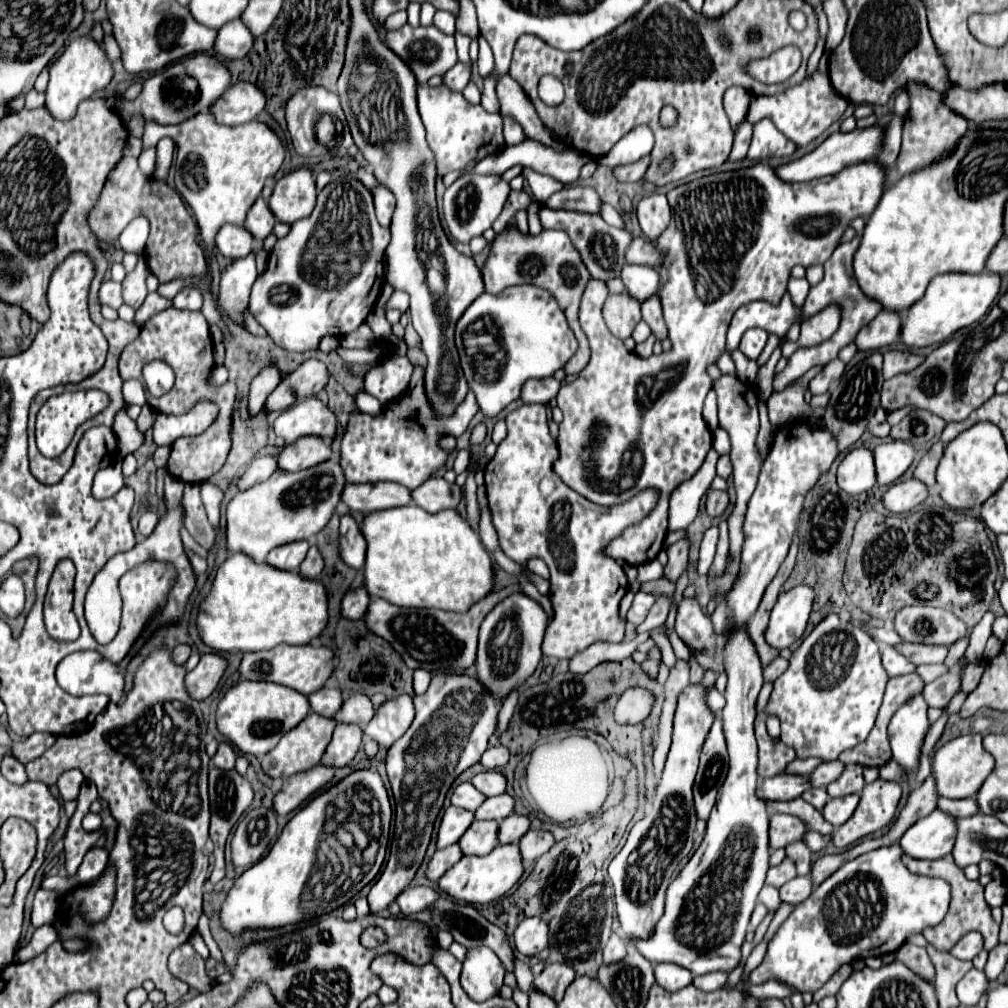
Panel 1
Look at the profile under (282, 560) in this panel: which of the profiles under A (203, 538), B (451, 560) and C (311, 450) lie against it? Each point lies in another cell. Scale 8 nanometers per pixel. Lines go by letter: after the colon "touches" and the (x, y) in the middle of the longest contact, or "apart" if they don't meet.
A: apart
B: apart
C: apart

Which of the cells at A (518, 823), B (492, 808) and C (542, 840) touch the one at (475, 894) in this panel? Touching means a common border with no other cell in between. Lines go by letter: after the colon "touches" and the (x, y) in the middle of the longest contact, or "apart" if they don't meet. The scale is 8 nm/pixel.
A: touches (508, 843)
B: apart
C: touches (520, 850)

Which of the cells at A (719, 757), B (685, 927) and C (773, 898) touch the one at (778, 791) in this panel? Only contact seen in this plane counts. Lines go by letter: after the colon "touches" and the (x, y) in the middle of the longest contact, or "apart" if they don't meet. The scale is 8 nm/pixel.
A: apart
B: touches (758, 794)
C: apart

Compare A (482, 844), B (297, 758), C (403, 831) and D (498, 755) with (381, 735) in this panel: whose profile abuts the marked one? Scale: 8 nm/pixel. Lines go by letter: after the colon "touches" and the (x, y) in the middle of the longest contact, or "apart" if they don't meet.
A: apart
B: apart
C: touches (408, 728)
D: apart

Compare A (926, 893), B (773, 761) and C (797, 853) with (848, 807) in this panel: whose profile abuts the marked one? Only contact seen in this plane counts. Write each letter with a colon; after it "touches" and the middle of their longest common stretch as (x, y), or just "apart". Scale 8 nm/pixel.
A: apart
B: apart
C: apart

